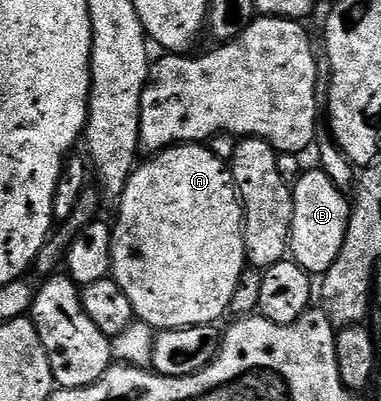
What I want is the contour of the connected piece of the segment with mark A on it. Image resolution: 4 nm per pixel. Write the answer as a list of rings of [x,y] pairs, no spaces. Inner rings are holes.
[[[205,143],[175,144],[172,148],[165,148],[162,152],[143,159],[128,178],[120,199],[117,201],[118,221],[113,221],[112,231],[112,269],[113,279],[128,294],[128,302],[132,302],[134,314],[145,324],[152,325],[155,330],[168,328],[191,328],[197,324],[213,325],[223,315],[227,315],[232,294],[236,290],[236,282],[240,282],[240,274],[248,267],[246,262],[246,247],[244,246],[244,230],[242,229],[242,201],[238,199],[238,192],[234,188],[234,179],[230,173],[227,161],[216,158]]]

